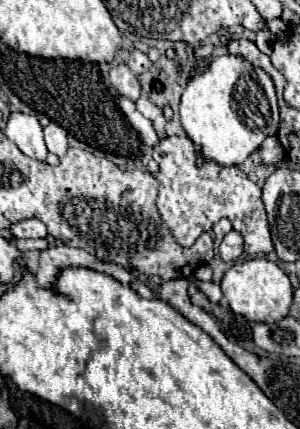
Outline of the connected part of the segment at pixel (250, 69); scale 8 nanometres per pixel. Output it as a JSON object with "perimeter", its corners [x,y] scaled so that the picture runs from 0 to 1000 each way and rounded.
{"perimeter":[[[737,128],[710,138],[683,166],[657,166],[617,193],[617,212],[603,221],[603,245],[597,245],[603,291],[630,315],[630,324],[677,347],[670,366],[697,366],[730,385],[803,385],[850,347],[863,347],[883,319],[923,310],[930,273],[910,259],[910,240],[923,240],[917,198],[877,161],[843,156],[830,142],[790,128]]]}

